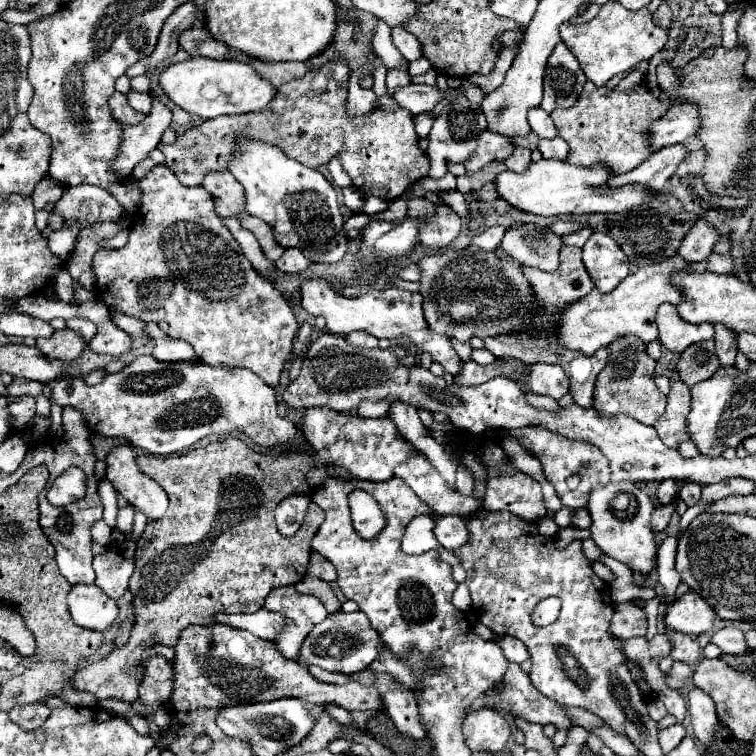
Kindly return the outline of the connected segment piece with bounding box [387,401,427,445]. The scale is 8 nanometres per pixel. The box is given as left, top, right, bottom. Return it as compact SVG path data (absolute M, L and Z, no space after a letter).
M397 401L391 405L391 411L387 413L387 417L391 417L397 425L397 431L407 439L411 441L413 445L417 445L421 439L425 439L427 435L427 429L423 427L423 423L419 421L419 415L417 415L417 409Z

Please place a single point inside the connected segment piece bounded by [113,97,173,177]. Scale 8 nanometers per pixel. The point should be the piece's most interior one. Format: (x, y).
(138, 140)

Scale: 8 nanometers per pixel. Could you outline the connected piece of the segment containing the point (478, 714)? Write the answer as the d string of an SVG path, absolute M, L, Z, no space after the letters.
M495 709L469 711L463 723L465 743L471 751L501 751L511 735L509 719Z

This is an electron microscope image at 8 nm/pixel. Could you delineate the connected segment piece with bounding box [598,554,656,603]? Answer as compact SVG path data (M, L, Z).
M605 554L598 561L609 567L616 576L614 582L610 585L613 603L623 603L635 598L649 600L656 596L653 589L634 584L633 572L626 565Z

